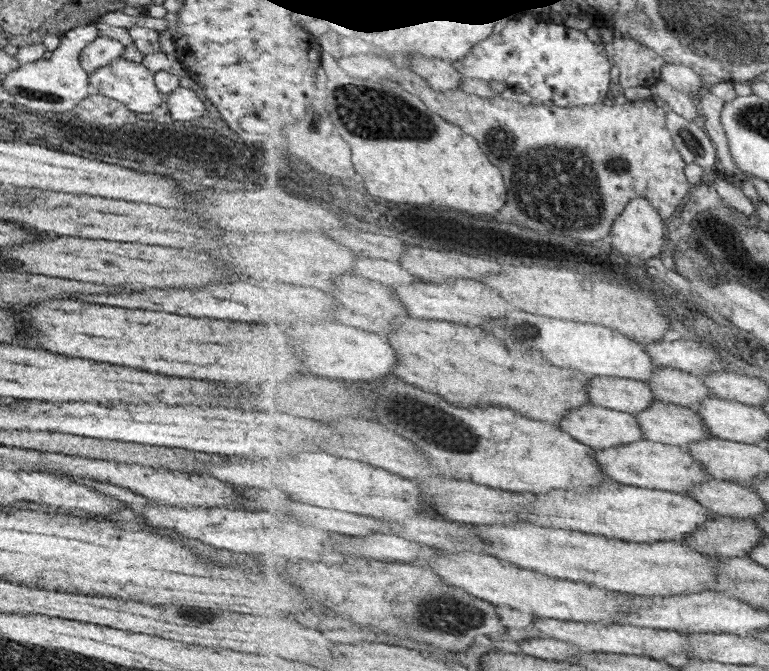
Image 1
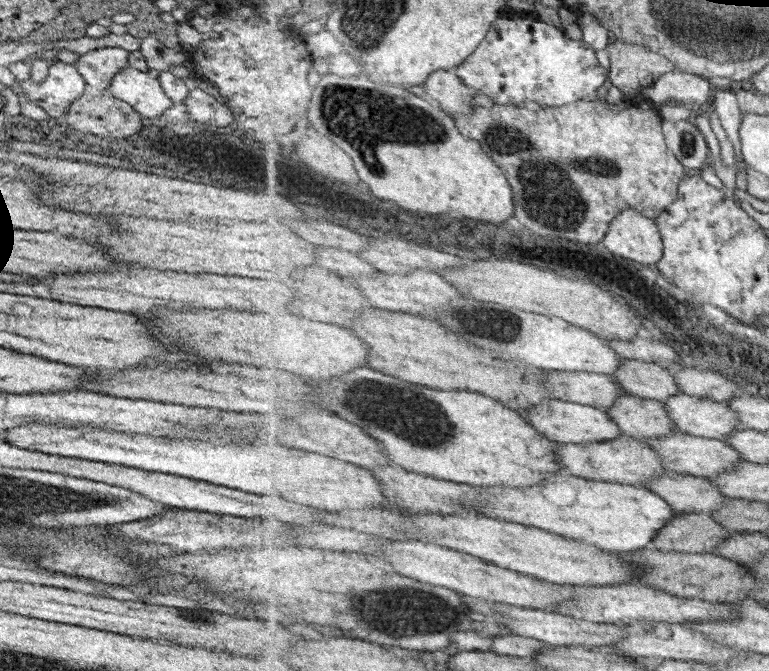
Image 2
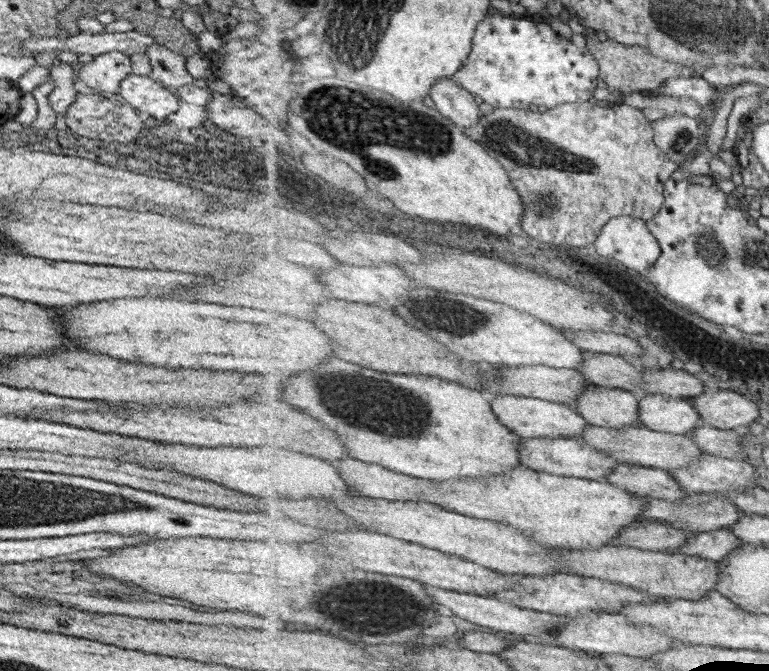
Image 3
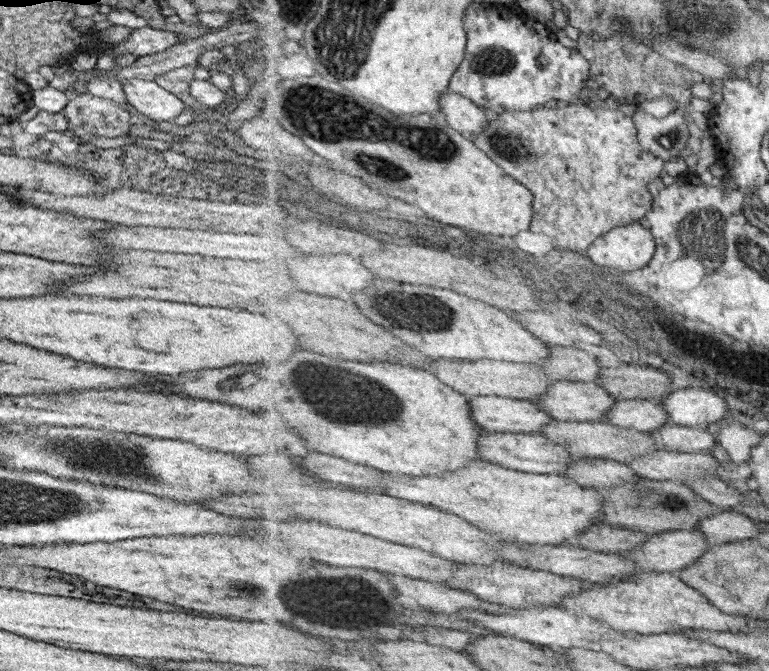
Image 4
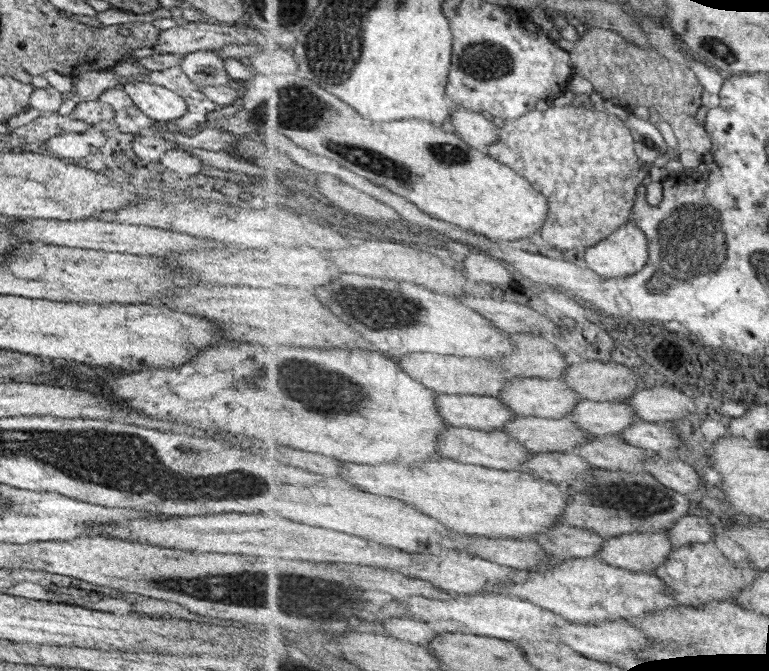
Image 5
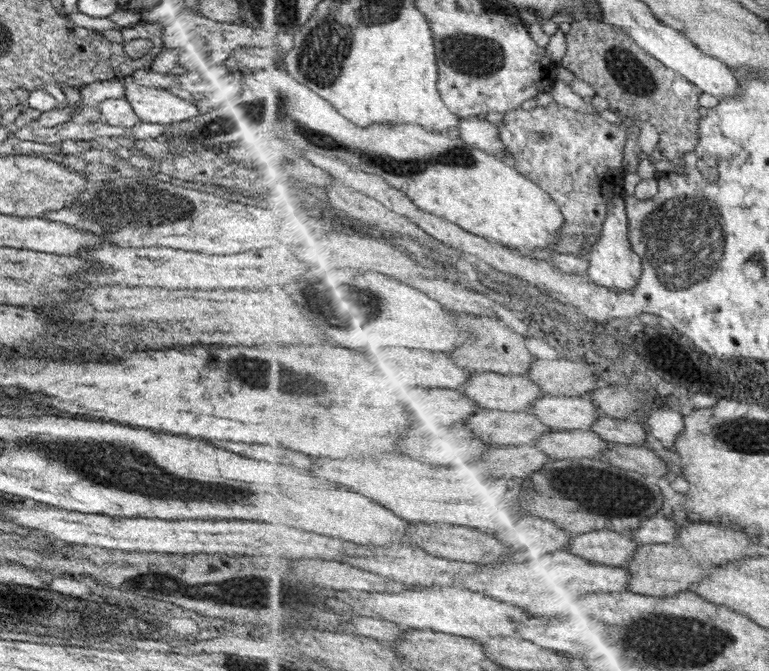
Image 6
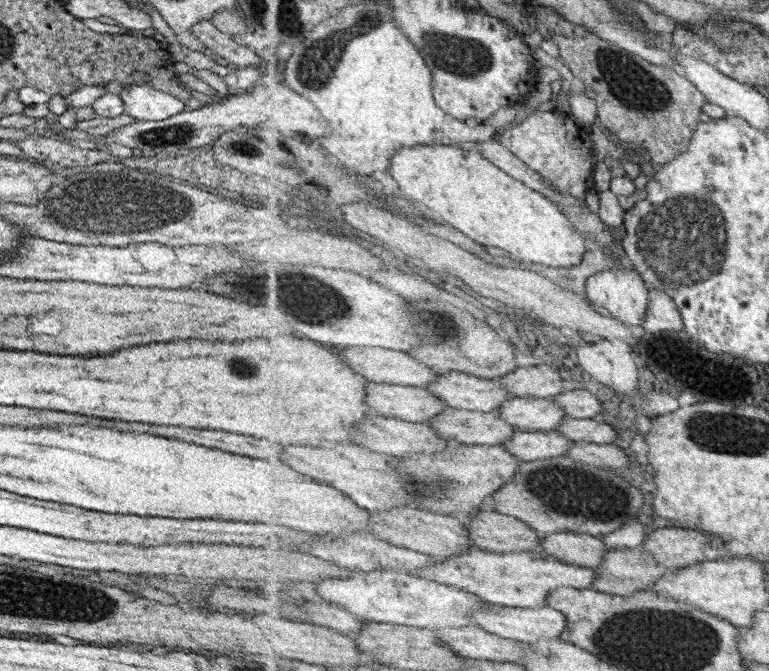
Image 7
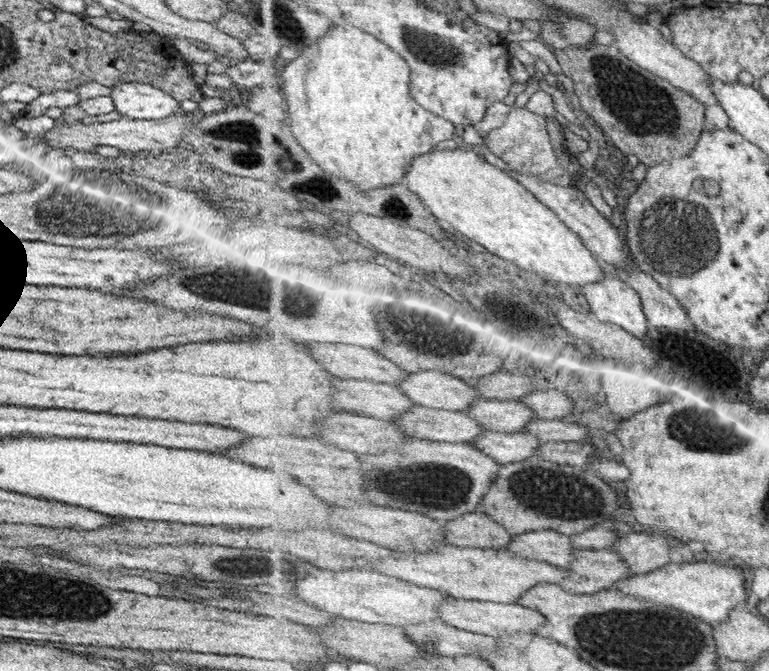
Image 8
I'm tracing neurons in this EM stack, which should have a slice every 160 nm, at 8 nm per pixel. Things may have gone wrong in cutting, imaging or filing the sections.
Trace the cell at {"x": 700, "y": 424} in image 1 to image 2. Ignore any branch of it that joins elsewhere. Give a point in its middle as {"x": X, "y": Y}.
{"x": 641, "y": 417}

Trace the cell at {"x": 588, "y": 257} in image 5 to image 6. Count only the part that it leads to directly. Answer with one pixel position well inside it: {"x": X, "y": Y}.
{"x": 613, "y": 263}

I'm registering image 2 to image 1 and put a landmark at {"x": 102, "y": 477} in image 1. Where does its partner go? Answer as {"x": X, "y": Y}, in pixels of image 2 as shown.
{"x": 102, "y": 477}

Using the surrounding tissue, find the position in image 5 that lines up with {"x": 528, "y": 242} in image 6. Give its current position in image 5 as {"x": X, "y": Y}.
{"x": 530, "y": 245}

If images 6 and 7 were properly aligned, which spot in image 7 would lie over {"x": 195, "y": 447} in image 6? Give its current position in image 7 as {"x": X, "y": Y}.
{"x": 193, "y": 444}

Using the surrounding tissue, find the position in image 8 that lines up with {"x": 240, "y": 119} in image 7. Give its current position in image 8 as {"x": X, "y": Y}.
{"x": 236, "y": 117}

